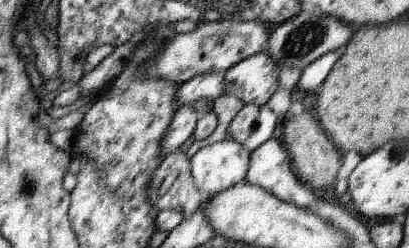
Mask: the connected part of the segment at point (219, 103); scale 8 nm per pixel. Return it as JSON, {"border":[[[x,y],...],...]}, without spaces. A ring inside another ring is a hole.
{"border":[[[223,93],[219,97],[216,97],[213,101],[212,110],[218,117],[218,125],[213,133],[202,141],[194,141],[189,150],[186,152],[189,160],[205,146],[212,145],[225,139],[227,135],[228,127],[231,121],[235,119],[235,115],[241,111],[244,103],[235,95],[229,95],[229,93]]]}

